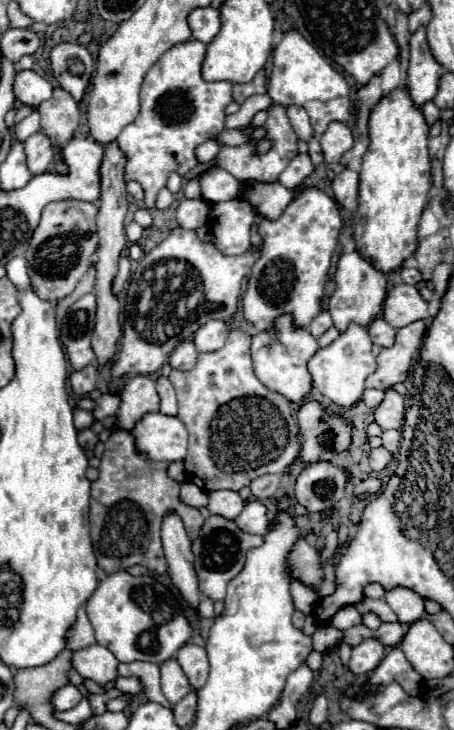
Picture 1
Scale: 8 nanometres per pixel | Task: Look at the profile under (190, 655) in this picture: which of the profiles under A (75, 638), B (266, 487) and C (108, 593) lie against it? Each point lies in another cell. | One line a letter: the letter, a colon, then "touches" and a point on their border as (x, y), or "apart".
A: apart
B: apart
C: touches (179, 648)

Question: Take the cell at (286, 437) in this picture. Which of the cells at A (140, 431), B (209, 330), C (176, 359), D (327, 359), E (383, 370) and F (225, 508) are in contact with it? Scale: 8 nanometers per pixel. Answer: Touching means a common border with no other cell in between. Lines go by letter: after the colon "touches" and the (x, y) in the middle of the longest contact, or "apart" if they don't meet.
A: touches (187, 435)
B: touches (221, 348)
C: touches (190, 369)
D: apart
E: apart
F: touches (224, 489)

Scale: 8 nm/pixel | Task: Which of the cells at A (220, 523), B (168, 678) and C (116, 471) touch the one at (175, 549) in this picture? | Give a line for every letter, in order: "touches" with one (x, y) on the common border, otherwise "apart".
A: touches (193, 568)
B: apart
C: touches (160, 535)

